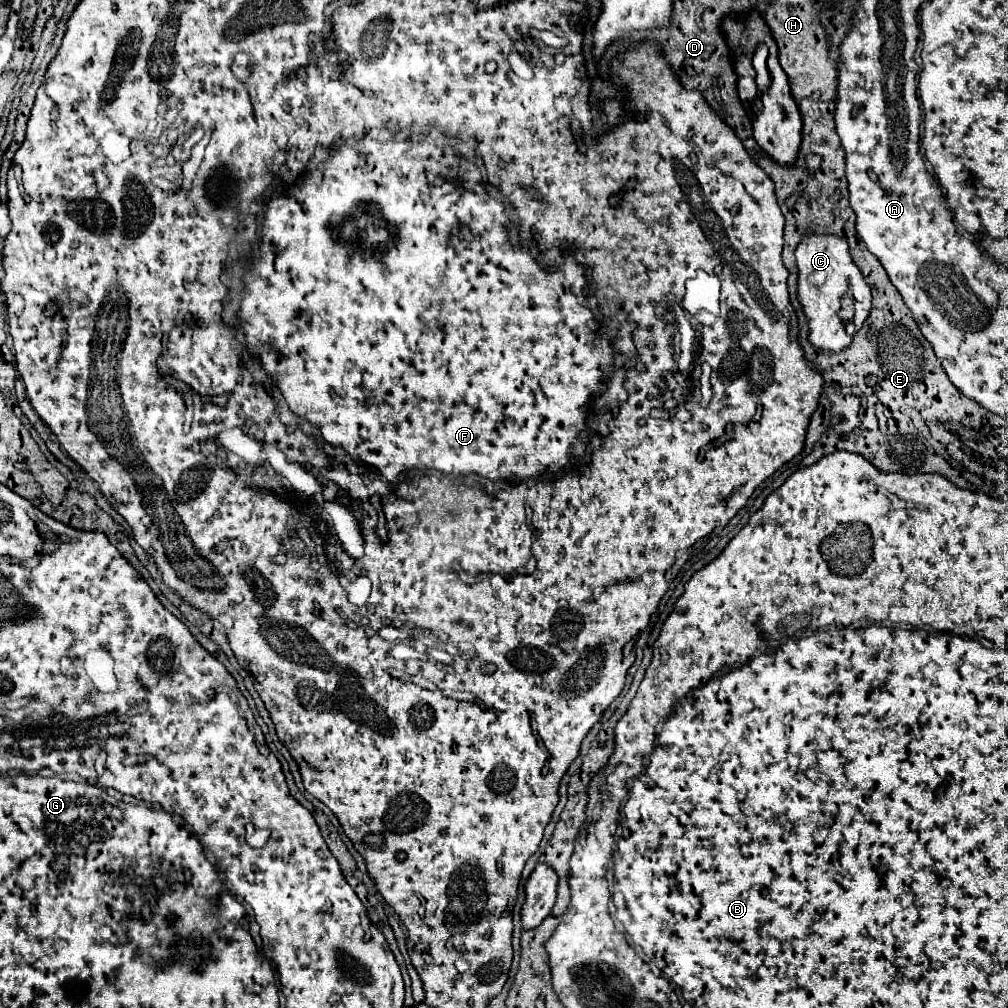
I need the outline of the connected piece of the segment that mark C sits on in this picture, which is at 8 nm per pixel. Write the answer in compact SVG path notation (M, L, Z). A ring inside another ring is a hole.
M807 233L797 245L795 257L799 267L799 299L809 317L809 341L823 351L843 351L871 309L871 289L853 263L847 241L831 233Z

